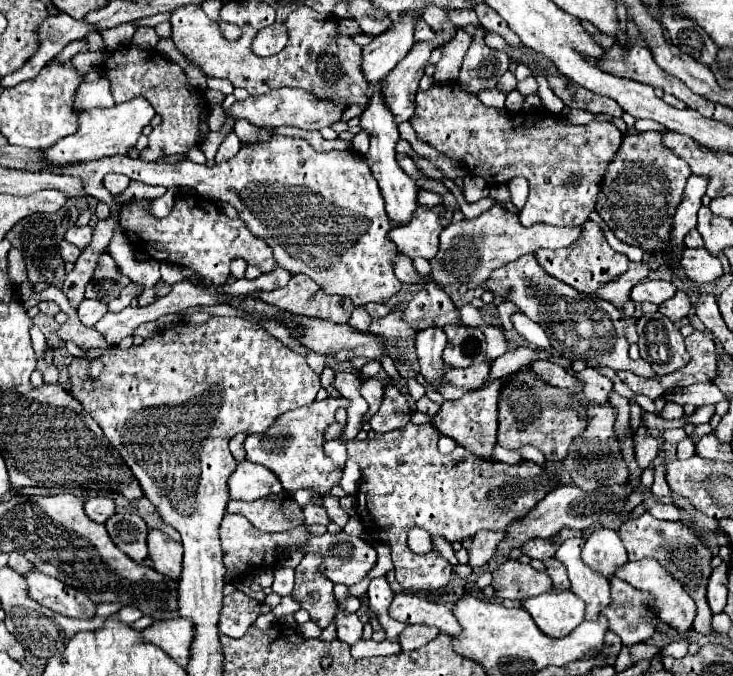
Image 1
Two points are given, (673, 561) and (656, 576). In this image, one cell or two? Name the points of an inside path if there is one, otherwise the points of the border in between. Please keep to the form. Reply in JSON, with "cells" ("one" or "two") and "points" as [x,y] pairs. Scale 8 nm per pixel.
{"cells":"two","points":[[634,561],[645,558],[658,560],[659,564],[662,564],[663,568],[666,569],[668,575],[674,576],[681,583],[683,590]]}

